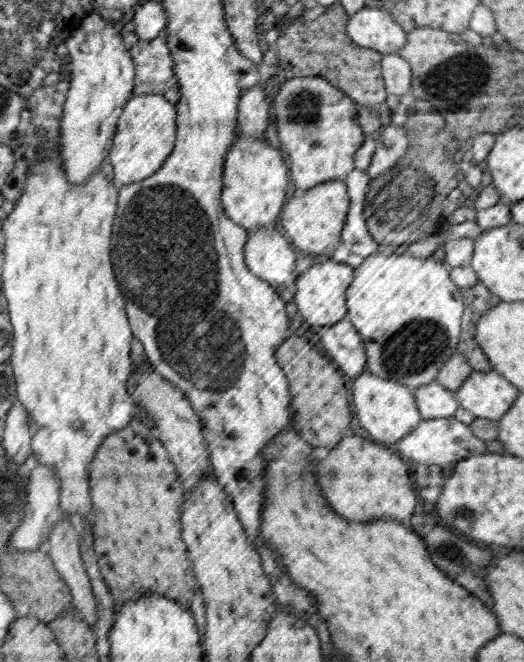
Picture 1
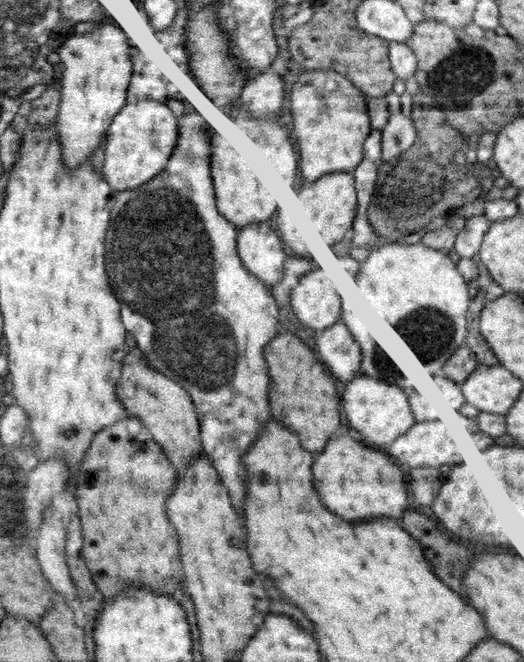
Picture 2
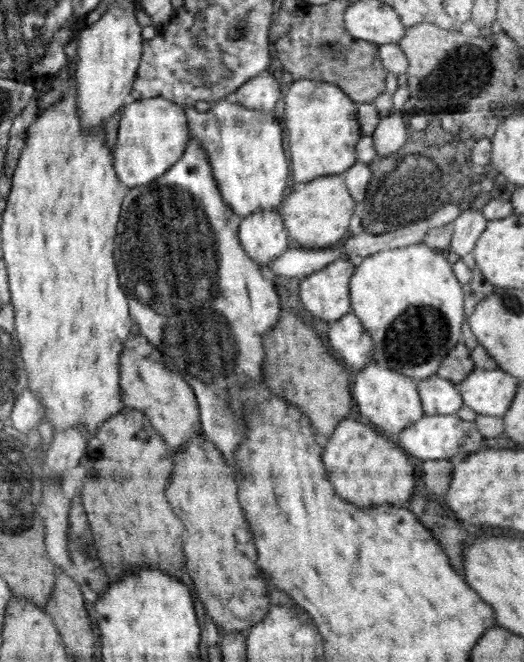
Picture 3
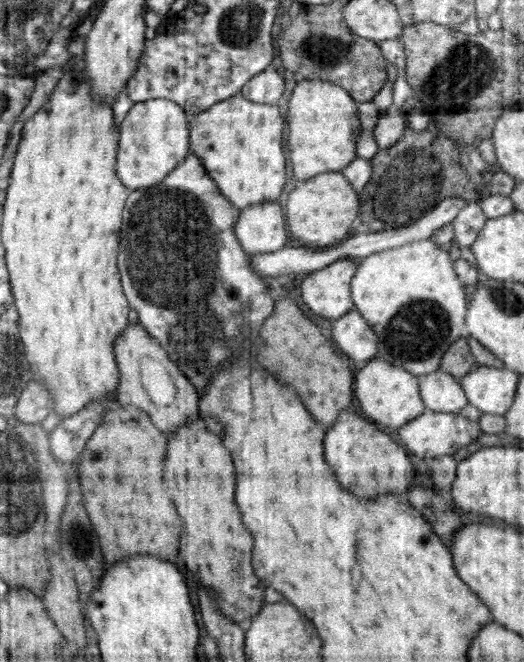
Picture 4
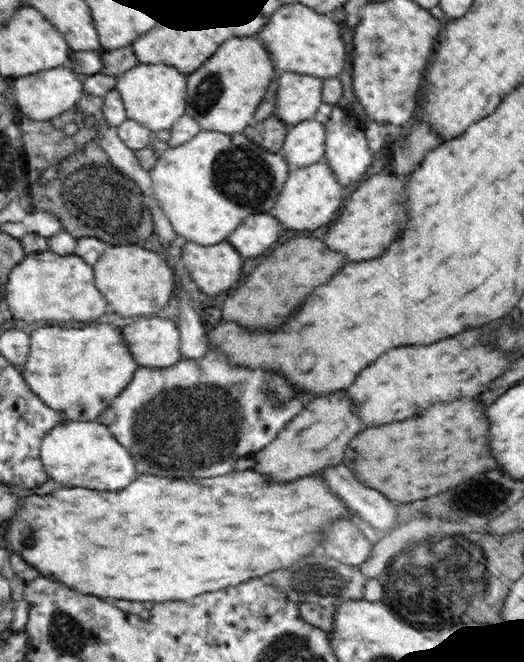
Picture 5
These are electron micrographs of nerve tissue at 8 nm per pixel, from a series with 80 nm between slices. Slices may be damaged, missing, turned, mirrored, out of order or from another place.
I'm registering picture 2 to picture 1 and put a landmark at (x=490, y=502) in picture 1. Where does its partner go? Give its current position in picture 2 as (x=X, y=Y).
(x=482, y=508)

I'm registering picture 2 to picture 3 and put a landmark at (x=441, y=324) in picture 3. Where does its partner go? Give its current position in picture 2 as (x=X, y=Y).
(x=447, y=320)

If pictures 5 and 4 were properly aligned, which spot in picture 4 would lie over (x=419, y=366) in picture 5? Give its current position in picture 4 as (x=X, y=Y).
(x=213, y=484)

